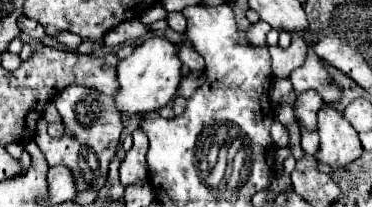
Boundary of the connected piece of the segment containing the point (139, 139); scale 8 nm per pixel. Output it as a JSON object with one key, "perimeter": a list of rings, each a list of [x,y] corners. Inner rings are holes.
{"perimeter":[[[135,130],[133,148],[125,154],[121,162],[121,184],[129,186],[147,178],[147,136],[141,130]]]}

